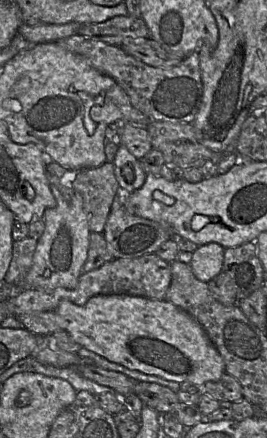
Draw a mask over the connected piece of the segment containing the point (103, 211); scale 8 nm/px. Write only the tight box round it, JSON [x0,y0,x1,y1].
[72,162,118,234]

